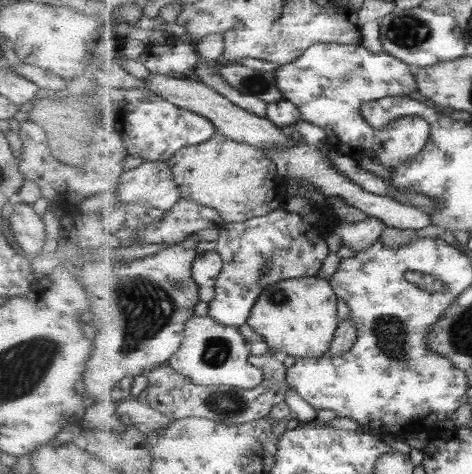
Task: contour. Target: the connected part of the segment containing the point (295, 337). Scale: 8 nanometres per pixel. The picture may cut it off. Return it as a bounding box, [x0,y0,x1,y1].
[247,276,340,359]

